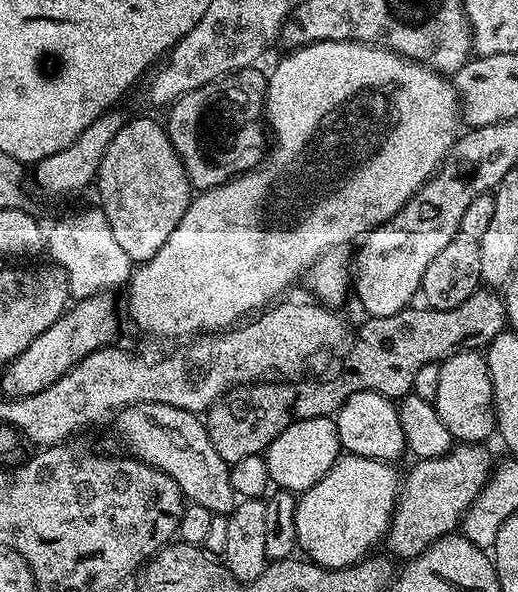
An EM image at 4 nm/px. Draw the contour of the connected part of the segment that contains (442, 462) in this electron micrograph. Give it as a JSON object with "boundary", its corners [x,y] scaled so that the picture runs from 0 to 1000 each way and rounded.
{"boundary":[[[882,748],[873,762],[855,772],[832,772],[830,775],[805,775],[799,789],[792,792],[790,804],[780,804],[766,831],[766,851],[759,855],[759,878],[751,882],[751,894],[743,899],[739,912],[753,939],[774,948],[788,948],[813,938],[840,914],[847,914],[859,904],[876,902],[888,892],[890,877],[902,858],[913,851],[917,840],[936,824],[936,814],[956,787],[956,774],[942,762],[942,753],[927,748]]]}

